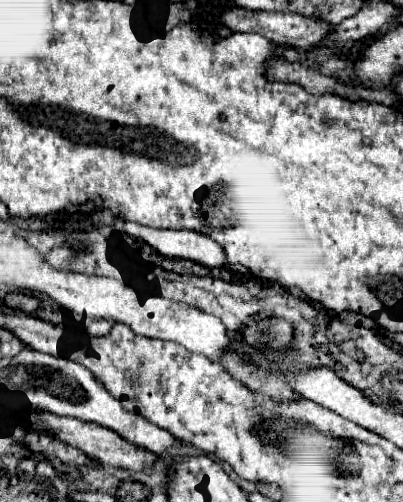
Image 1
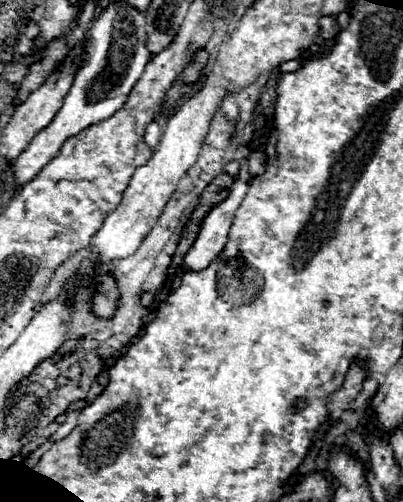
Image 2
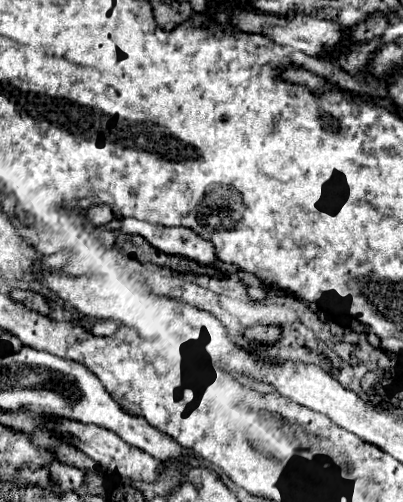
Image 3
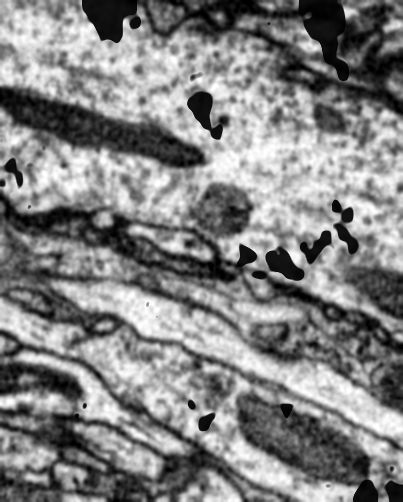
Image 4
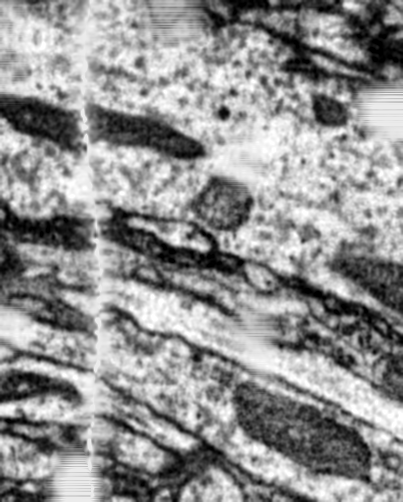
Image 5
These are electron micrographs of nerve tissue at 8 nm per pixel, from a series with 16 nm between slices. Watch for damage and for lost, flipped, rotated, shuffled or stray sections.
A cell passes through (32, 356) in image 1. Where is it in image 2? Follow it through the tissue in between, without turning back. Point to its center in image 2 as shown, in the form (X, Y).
(114, 55)

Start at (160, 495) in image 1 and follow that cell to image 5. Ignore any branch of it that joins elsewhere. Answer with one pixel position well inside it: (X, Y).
(164, 497)

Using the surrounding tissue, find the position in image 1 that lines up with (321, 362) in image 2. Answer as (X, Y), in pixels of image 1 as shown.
(281, 109)

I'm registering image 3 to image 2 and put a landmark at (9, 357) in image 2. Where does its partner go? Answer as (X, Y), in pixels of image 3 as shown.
(340, 417)

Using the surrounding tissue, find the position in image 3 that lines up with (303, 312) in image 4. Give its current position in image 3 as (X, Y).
(297, 314)

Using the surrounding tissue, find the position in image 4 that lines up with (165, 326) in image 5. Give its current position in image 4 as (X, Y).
(165, 334)

